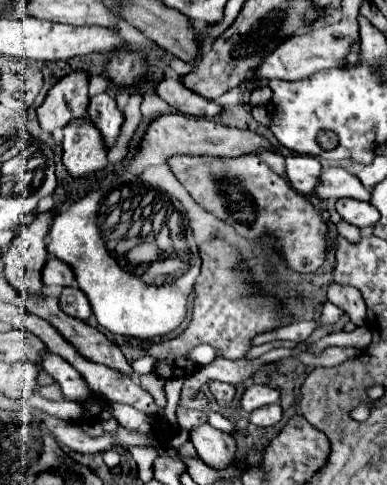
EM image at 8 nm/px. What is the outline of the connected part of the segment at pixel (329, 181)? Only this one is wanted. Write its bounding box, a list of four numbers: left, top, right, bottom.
[316,168,370,200]

